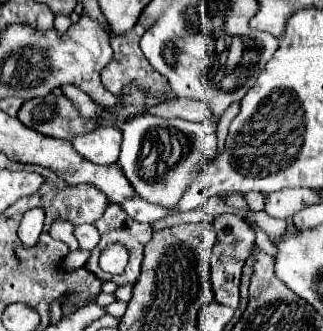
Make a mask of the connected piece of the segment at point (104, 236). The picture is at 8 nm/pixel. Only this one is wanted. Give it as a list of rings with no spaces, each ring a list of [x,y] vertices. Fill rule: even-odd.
[[[108,204],[104,216],[100,220],[94,222],[94,226],[100,230],[100,244],[92,250],[90,260],[86,262],[86,268],[90,272],[94,272],[96,276],[104,278],[104,280],[112,280],[116,284],[134,284],[138,280],[140,274],[140,262],[142,262],[142,250],[144,246],[150,242],[152,238],[152,228],[150,224],[140,224],[136,220],[132,220],[120,206]],[[120,242],[124,244],[124,248],[128,250],[128,264],[124,274],[106,274],[102,272],[102,268],[98,266],[98,258],[100,252],[108,246]]]

